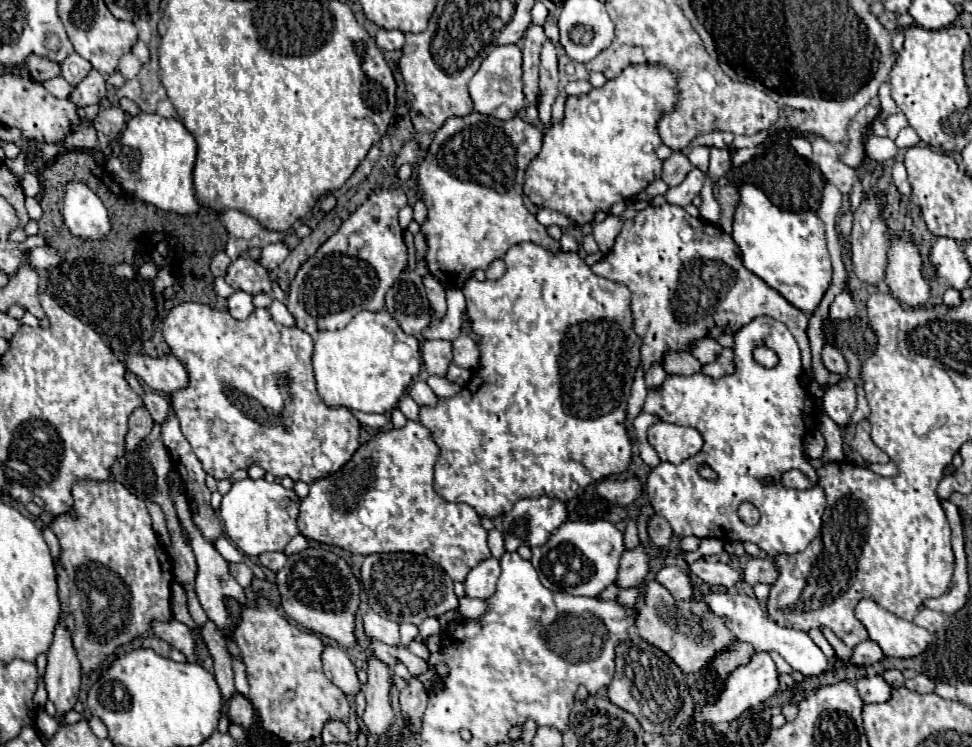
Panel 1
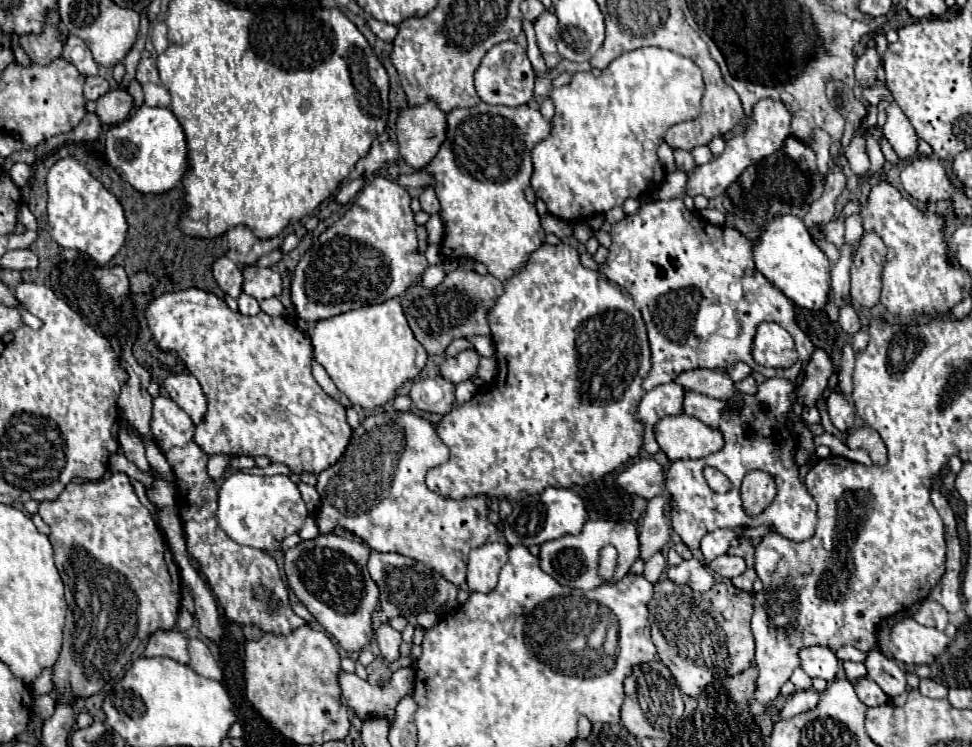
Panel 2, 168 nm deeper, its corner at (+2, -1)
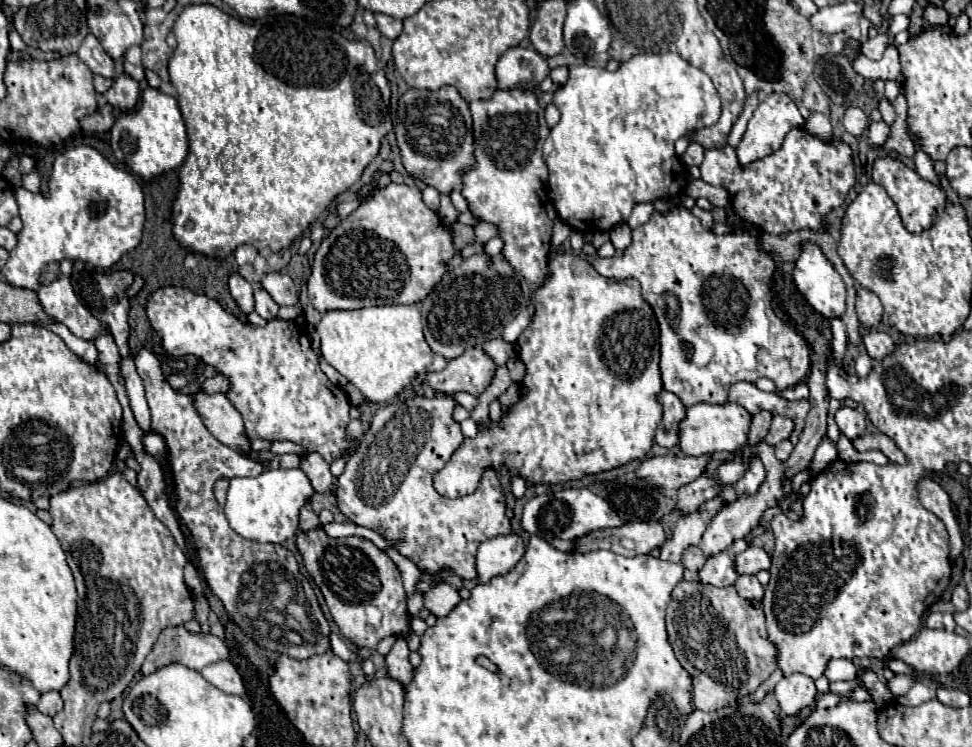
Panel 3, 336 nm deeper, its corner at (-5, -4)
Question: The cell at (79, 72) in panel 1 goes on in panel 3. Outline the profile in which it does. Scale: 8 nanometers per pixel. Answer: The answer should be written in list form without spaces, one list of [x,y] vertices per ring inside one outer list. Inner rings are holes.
[[[87,34],[85,40],[81,42],[81,48],[77,52],[77,56],[89,66],[89,70],[93,74],[99,74],[103,78],[113,78],[113,58],[101,48],[99,40],[93,34]]]

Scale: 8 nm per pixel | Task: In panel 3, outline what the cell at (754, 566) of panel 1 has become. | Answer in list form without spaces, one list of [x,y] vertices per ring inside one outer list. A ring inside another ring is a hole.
[[[747,574],[739,576],[735,582],[735,590],[745,600],[759,600],[759,602],[763,600],[763,586],[755,576],[747,576]]]

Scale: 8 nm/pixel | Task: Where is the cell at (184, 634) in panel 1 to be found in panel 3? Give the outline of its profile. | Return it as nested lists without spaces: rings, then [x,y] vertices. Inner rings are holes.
[[[215,662],[209,664],[201,670],[203,678],[223,690],[225,694],[235,694],[235,696],[247,696],[247,688],[243,684],[241,674],[231,662]]]

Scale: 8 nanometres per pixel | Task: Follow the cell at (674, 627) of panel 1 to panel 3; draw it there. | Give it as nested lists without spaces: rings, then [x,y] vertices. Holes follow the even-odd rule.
[[[681,580],[667,606],[667,632],[677,660],[693,678],[693,704],[703,712],[719,710],[745,698],[777,668],[777,646],[767,636],[763,608],[759,608],[759,602],[741,598],[733,586],[713,588],[711,584]]]

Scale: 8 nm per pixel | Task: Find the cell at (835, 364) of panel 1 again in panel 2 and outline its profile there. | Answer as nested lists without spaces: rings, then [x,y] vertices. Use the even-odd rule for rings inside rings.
[[[816,349],[810,363],[806,365],[804,373],[806,373],[806,377],[798,389],[798,401],[806,407],[812,407],[816,403],[816,399],[822,395],[822,391],[826,389],[830,375],[834,373],[832,359],[828,357],[828,353],[824,349]]]

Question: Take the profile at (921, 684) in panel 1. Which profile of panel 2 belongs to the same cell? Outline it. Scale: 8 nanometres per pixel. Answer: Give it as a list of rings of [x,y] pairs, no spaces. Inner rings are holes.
[[[920,679],[920,685],[918,685],[918,691],[924,695],[924,697],[930,697],[930,699],[944,699],[948,689],[932,679]]]

